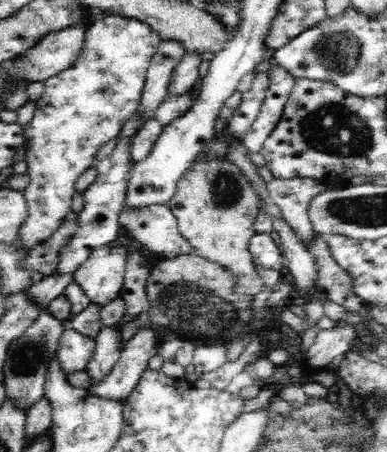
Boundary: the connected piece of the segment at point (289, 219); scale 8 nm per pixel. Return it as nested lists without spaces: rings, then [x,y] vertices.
[[[312,177],[274,178],[268,183],[273,202],[281,209],[285,222],[295,230],[304,243],[309,243],[315,237],[313,225],[309,222],[309,203],[328,187],[326,182],[316,181]]]

